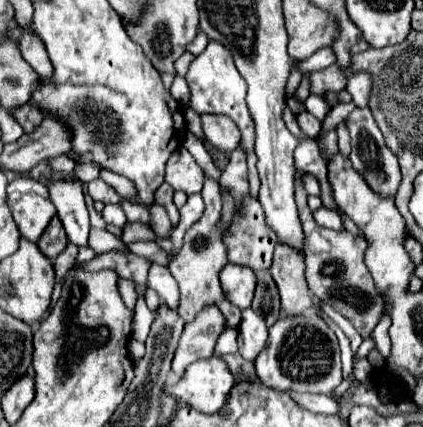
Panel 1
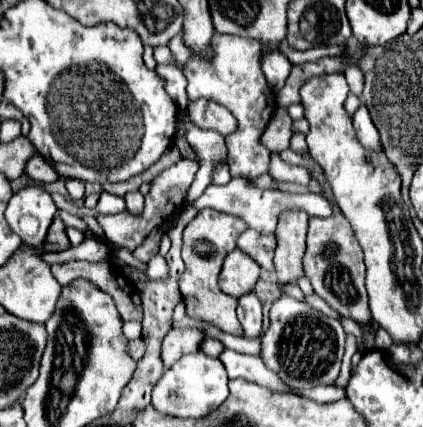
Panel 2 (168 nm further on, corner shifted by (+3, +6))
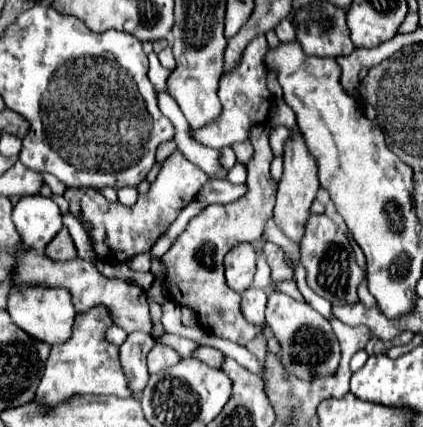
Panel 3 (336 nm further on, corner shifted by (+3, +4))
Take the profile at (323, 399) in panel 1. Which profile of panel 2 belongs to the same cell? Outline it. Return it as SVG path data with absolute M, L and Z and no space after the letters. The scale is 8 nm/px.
M224 349L218 359L224 363L230 379L244 377L244 379L256 381L260 385L266 385L270 389L276 389L276 391L290 391L290 387L286 383L282 383L280 377L276 377L272 371L268 371L262 365L260 357L252 357L252 355L244 355L244 353L238 353L238 351Z

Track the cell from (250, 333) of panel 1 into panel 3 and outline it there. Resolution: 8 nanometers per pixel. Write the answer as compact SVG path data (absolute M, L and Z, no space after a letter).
M246 289L242 293L242 315L252 325L264 323L264 309L266 309L266 293L262 289Z

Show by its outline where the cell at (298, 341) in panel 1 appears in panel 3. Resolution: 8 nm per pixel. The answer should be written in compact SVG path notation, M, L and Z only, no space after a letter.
M270 293L266 305L266 325L280 343L280 363L288 373L304 381L336 373L340 363L340 343L332 331L330 321L314 311L308 303L294 301L284 293Z

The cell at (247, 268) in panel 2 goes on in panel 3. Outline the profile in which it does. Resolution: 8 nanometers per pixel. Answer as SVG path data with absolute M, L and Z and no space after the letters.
M242 243L242 245L234 247L226 255L224 267L226 267L228 287L236 293L244 293L252 285L252 279L256 273L256 249L254 249L254 245Z

